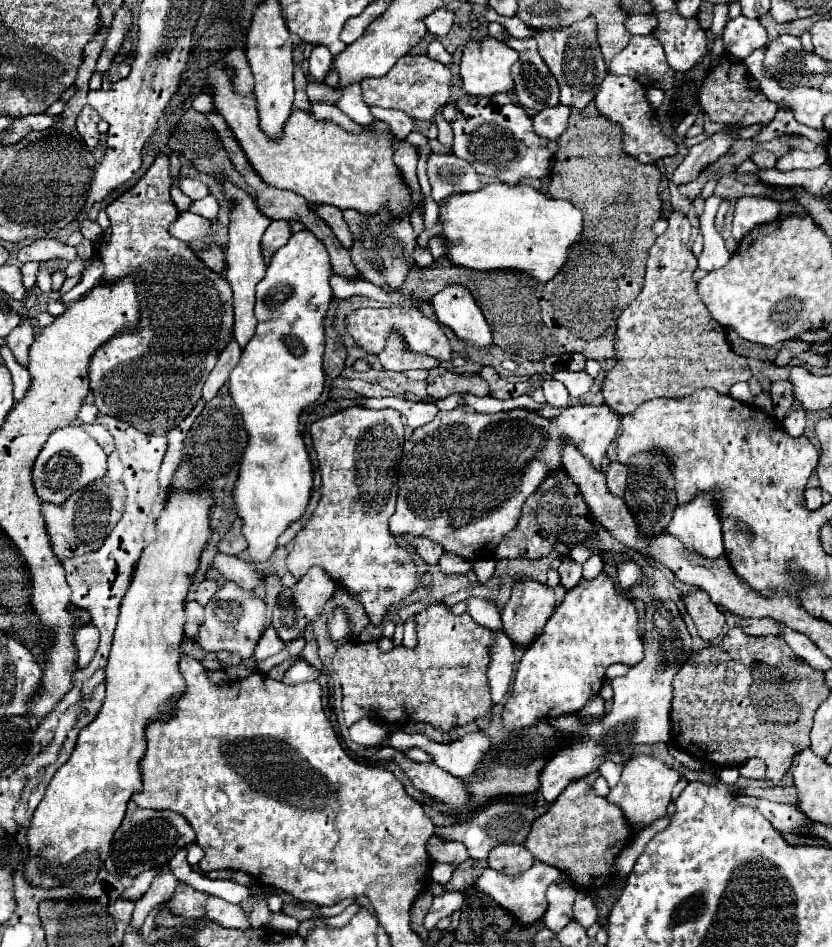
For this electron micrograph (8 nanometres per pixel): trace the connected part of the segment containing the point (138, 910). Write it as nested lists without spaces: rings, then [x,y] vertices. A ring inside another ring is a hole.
[[[162,871],[162,873],[154,879],[152,887],[136,901],[136,907],[134,907],[130,925],[132,925],[134,929],[140,929],[142,923],[144,923],[144,919],[146,919],[146,915],[150,913],[150,909],[152,909],[154,905],[166,901],[168,897],[172,897],[176,885],[178,885],[178,881],[172,877],[172,873]]]

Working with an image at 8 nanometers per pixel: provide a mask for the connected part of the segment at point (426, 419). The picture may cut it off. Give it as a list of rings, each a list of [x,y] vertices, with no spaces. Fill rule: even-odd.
[[[358,397],[355,401],[361,406],[374,410],[385,408],[397,409],[402,413],[402,417],[406,419],[406,423],[412,429],[418,429],[418,427],[430,423],[436,417],[436,413],[438,413],[438,407],[434,403],[428,403],[428,401],[410,401],[398,397]]]

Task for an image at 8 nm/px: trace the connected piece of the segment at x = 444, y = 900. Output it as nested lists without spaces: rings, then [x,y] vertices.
[[[444,893],[440,897],[434,897],[434,903],[432,903],[432,909],[428,911],[426,915],[426,921],[424,921],[424,927],[430,931],[436,927],[436,923],[440,919],[446,919],[450,917],[454,911],[460,911],[462,905],[466,903],[466,895],[464,893]]]

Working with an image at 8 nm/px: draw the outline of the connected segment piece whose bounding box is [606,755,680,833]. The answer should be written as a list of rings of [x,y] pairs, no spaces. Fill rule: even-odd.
[[[638,755],[632,757],[622,771],[620,783],[608,793],[608,801],[618,805],[628,821],[628,825],[632,827],[632,831],[642,831],[644,827],[648,827],[652,821],[660,819],[666,815],[666,809],[670,805],[670,795],[674,785],[680,781],[680,773],[666,767],[662,761],[654,759],[654,757],[646,757],[646,755]]]

